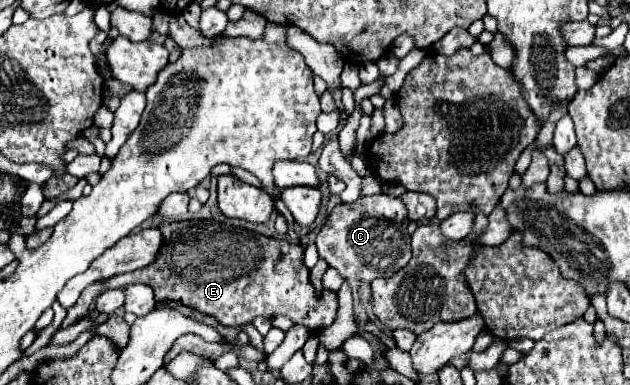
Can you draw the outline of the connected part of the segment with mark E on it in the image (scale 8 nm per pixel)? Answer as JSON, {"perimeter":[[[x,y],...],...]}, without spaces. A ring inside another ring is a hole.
{"perimeter":[[[214,219],[164,221],[158,229],[162,233],[158,257],[138,271],[116,275],[86,287],[80,299],[68,309],[62,329],[88,317],[90,305],[102,291],[132,283],[150,285],[156,301],[160,303],[174,301],[186,305],[214,317],[226,327],[238,327],[258,315],[268,319],[286,315],[314,335],[318,329],[334,323],[338,313],[338,297],[330,289],[322,289],[320,295],[316,293],[310,281],[310,269],[302,261],[302,245],[292,245],[284,237],[266,237]]]}

